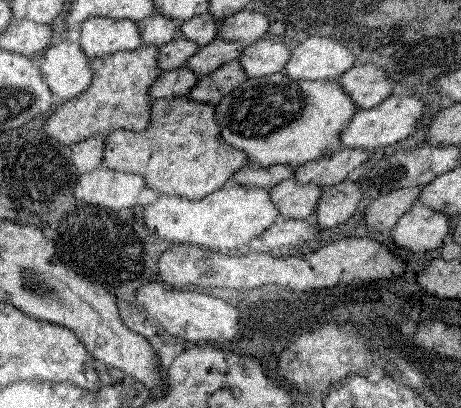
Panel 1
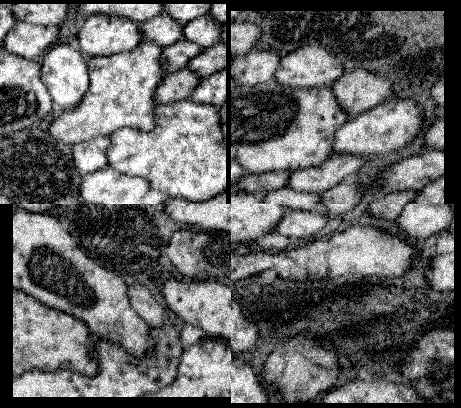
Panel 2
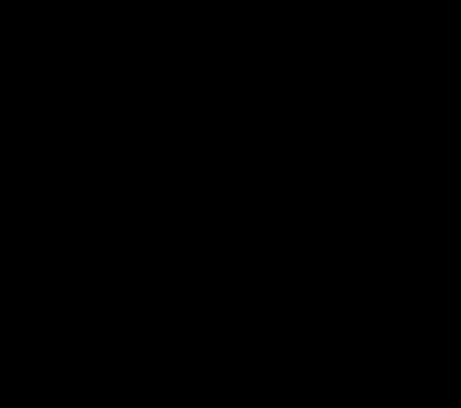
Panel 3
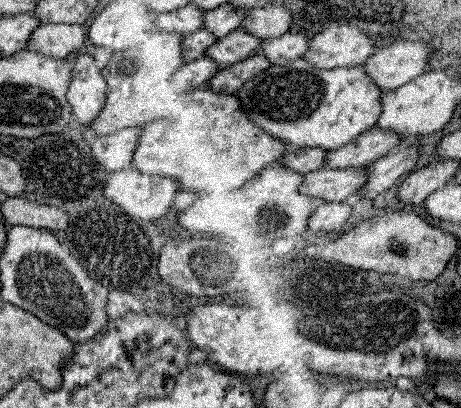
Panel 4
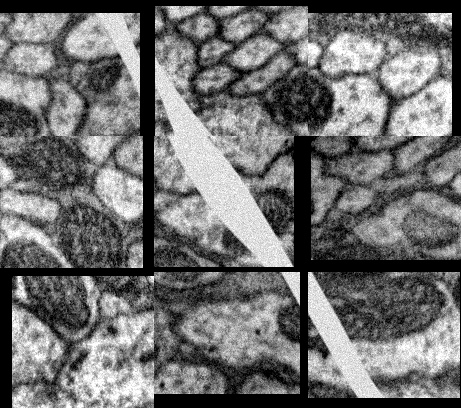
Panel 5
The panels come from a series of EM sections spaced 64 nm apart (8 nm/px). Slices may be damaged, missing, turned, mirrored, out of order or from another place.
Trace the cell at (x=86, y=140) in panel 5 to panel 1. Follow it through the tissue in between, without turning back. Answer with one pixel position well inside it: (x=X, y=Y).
(x=87, y=156)

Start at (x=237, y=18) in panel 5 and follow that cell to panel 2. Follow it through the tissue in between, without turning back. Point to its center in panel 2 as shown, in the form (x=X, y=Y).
(x=204, y=31)

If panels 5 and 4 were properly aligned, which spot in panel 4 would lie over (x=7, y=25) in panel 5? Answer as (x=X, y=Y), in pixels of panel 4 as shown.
(x=43, y=5)

